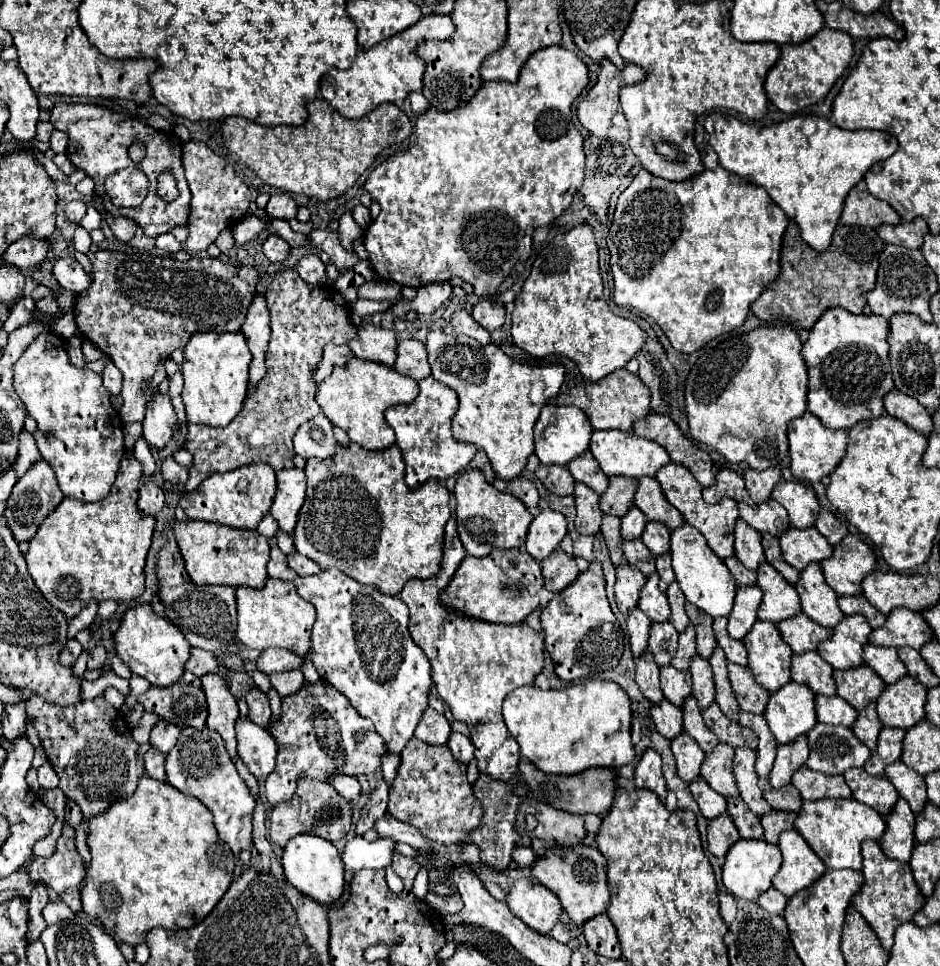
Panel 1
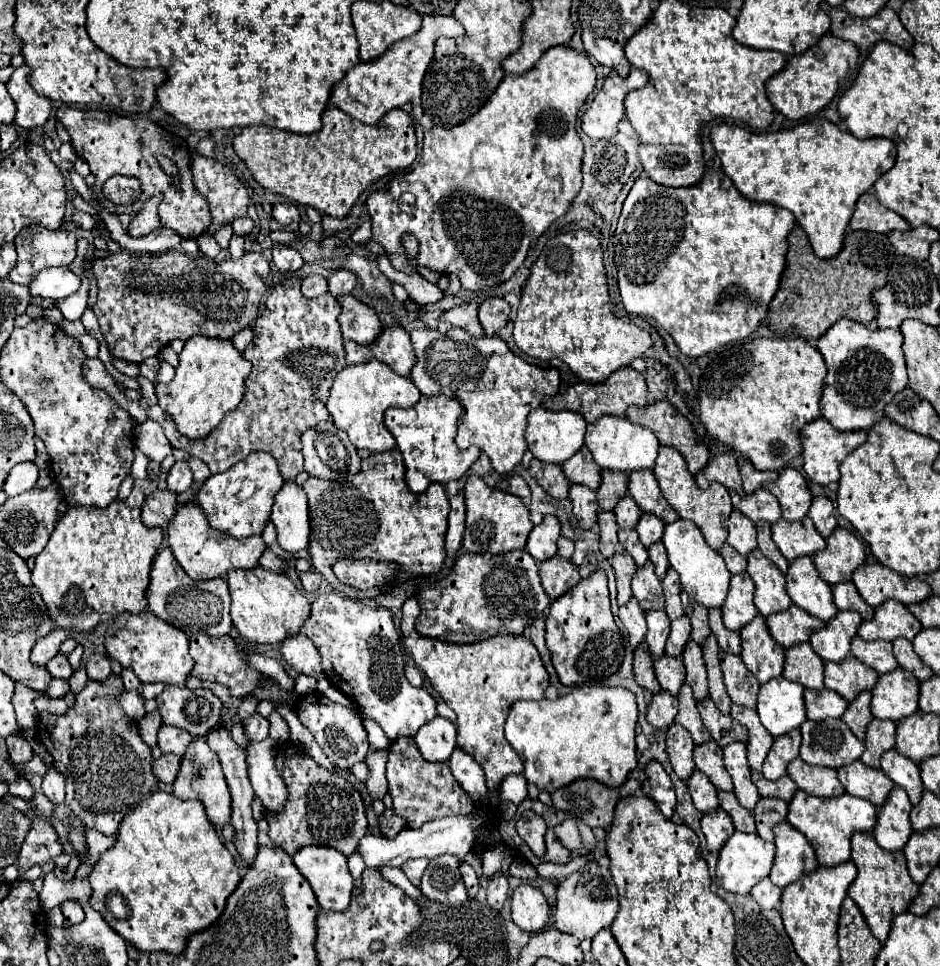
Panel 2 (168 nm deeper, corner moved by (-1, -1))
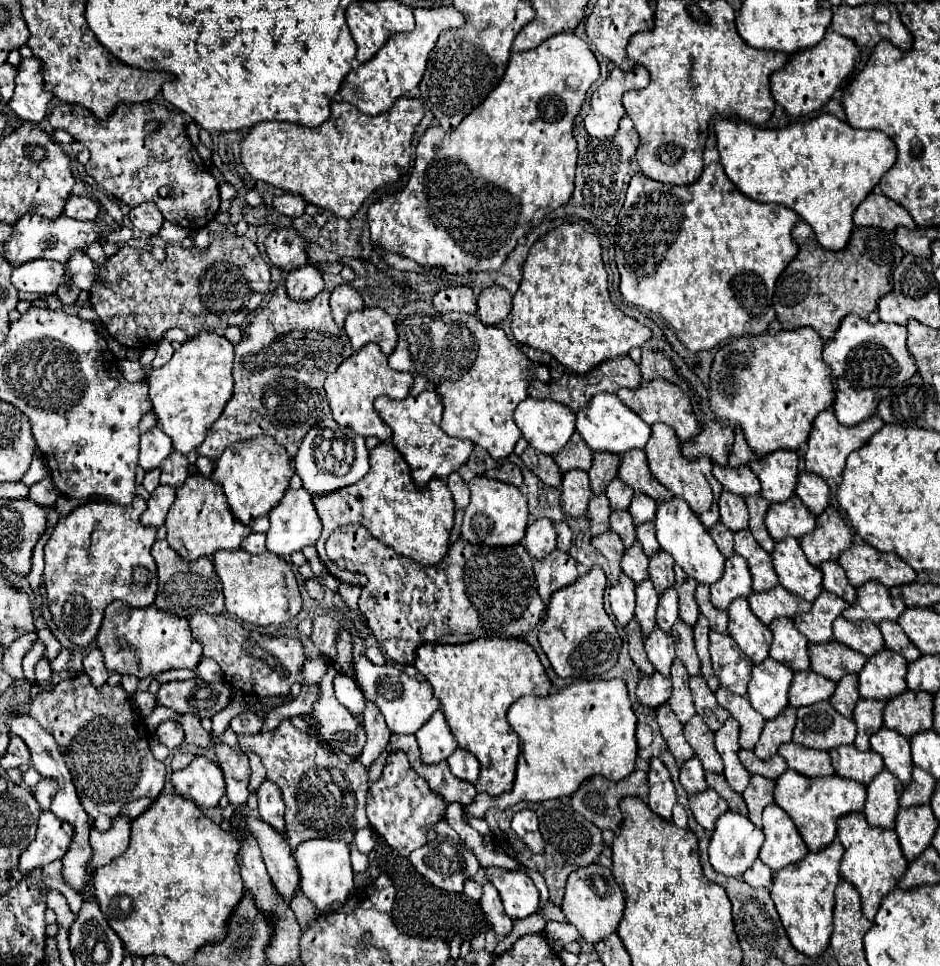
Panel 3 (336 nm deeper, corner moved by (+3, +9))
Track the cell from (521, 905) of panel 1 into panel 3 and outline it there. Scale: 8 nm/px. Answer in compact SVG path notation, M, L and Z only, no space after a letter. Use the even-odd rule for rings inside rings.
M483 867L487 881L499 891L505 911L511 919L525 919L537 911L539 891L525 871L505 871L499 867Z

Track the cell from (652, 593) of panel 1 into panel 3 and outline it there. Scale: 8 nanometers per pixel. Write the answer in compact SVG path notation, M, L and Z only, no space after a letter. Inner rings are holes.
M635 541L631 547L625 549L621 559L621 569L635 583L641 583L649 577L649 557L643 553L643 547L639 545L639 541Z

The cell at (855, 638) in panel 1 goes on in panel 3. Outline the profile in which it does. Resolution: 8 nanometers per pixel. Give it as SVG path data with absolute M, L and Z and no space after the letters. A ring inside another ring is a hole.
M823 591L813 601L811 611L797 613L793 617L793 623L795 623L797 631L803 633L809 641L815 641L815 643L831 641L833 639L831 625L843 613L843 609L847 609L847 607L849 605L841 597L835 597L835 593Z

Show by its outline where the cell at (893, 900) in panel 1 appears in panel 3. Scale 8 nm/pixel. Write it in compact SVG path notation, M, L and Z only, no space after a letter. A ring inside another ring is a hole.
M851 813L851 815L839 817L837 837L839 837L841 845L845 847L839 875L841 875L841 879L845 879L857 887L861 901L863 901L863 915L869 921L873 921L881 899L897 887L899 877L907 869L907 861L901 853L897 833L893 829L875 829L867 823L863 813Z

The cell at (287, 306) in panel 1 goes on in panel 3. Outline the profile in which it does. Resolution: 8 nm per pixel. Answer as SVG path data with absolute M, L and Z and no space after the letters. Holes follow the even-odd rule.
M279 285L265 309L261 309L253 321L245 327L243 339L239 345L235 345L235 363L233 363L233 397L225 405L221 417L207 429L205 441L197 447L199 455L207 455L209 459L217 461L225 447L251 439L255 435L269 435L279 445L291 453L289 457L295 457L299 451L299 441L307 435L311 427L315 427L319 421L323 421L329 415L329 403L325 399L323 383L329 373L337 369L347 357L351 357L353 347L343 329L339 329L331 317L329 309L329 291L321 291L311 301L291 301L285 293L285 285Z

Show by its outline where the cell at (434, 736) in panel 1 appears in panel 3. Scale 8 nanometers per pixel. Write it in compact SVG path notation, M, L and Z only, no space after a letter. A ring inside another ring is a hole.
M435 711L433 717L415 733L415 737L421 751L421 761L427 765L445 761L459 747L441 711Z

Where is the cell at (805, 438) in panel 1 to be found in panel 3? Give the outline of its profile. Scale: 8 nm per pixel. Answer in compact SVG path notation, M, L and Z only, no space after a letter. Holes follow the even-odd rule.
M831 409L819 413L815 423L813 423L811 435L809 435L809 449L805 453L807 471L811 471L815 475L821 475L823 479L839 477L843 473L843 469L845 469L845 461L847 461L849 453L853 453L855 449L863 447L867 443L867 439L871 439L883 425L885 425L885 421L879 415L871 415L867 421L863 421L859 425L845 427L845 425L841 425L837 421L837 417L835 417L835 413Z

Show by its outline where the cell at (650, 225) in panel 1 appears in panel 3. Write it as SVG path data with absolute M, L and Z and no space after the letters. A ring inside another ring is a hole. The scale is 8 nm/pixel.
M713 163L707 165L701 173L701 177L685 187L677 187L677 185L665 185L653 179L647 179L645 175L635 175L629 183L627 189L627 199L623 205L623 213L619 215L619 235L613 239L615 245L615 261L621 273L621 295L627 303L633 303L635 307L647 309L655 315L661 315L677 333L677 339L689 349L689 351L709 351L713 349L717 343L729 339L729 337L749 337L749 335L761 335L769 329L769 325L775 321L775 309L773 309L773 289L775 283L779 279L779 275L783 273L783 269L789 265L789 261L795 257L797 253L797 245L791 237L791 231L795 227L795 223L799 221L799 215L791 209L787 209L785 205L777 205L777 203L757 203L749 197L745 197L743 193L739 193L739 189L735 189L735 185L729 181L729 177L725 175L721 163Z

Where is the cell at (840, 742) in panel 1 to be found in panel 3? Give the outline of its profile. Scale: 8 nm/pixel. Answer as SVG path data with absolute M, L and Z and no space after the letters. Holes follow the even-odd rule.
M819 701L797 709L793 741L811 749L829 751L839 745L851 745L855 739L853 719L837 713L829 701Z

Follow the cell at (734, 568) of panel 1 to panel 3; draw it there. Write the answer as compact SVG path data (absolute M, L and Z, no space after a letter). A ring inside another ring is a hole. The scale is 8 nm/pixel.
M717 521L717 525L713 525L709 529L709 533L711 533L713 541L717 543L719 551L723 553L723 557L731 557L733 555L733 533L731 533L731 529L727 529L721 521Z

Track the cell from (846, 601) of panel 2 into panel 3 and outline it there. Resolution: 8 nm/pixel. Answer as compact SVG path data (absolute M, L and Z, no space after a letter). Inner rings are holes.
M825 561L819 569L823 573L823 589L825 591L831 591L831 593L839 595L847 603L855 603L857 591L849 583L849 579L845 577L845 571L841 569L841 565L837 561Z

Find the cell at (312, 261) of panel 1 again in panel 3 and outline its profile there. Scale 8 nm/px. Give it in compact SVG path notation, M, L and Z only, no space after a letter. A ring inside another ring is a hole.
M305 265L289 273L285 281L287 295L293 301L311 301L317 293L323 291L323 277L321 271L313 265Z

